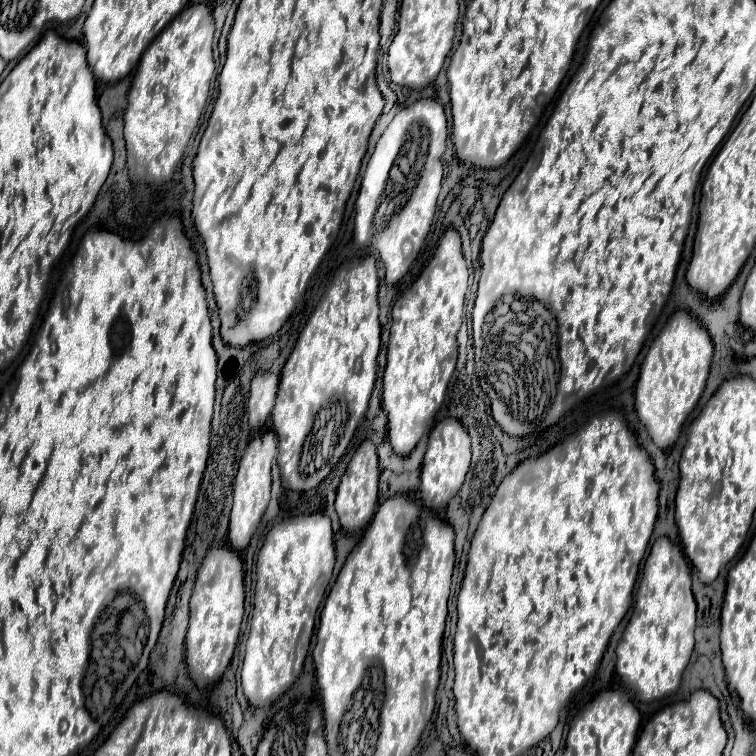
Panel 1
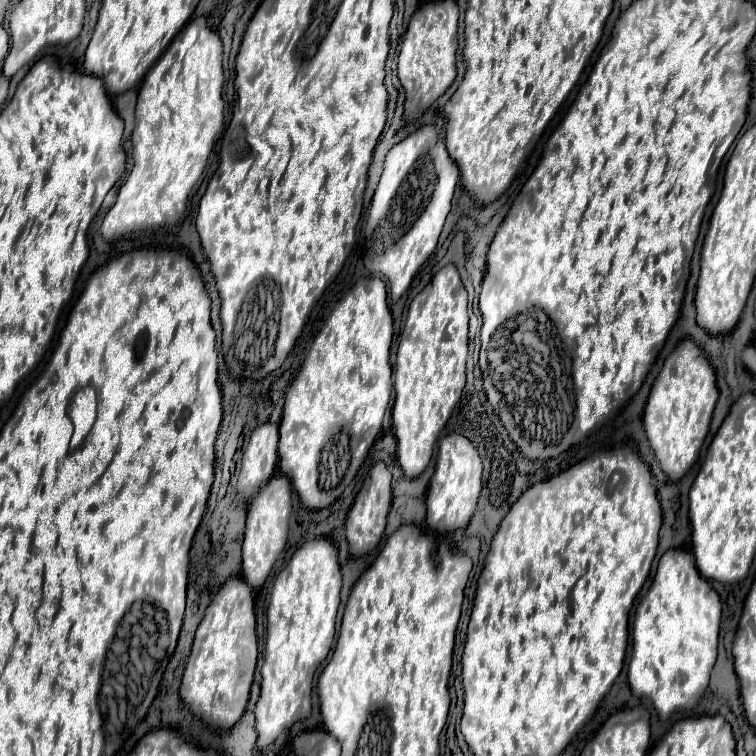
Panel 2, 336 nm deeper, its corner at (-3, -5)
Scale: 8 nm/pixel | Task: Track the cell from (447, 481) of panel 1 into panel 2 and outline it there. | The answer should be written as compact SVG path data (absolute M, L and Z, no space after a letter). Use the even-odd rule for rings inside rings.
M450 433L442 437L438 443L436 471L430 479L430 489L426 499L428 527L434 527L434 531L442 531L442 533L466 527L476 509L480 489L482 489L482 459L476 447L460 433Z

